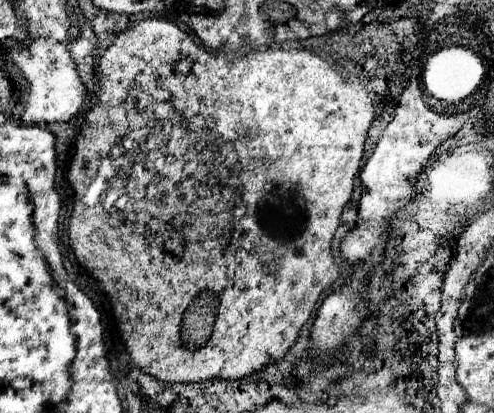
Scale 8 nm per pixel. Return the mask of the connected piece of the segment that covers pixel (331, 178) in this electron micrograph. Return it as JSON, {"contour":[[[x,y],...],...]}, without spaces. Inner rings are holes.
{"contour":[[[159,16],[159,18],[141,20],[137,26],[133,26],[133,28],[129,28],[129,30],[121,32],[121,34],[113,40],[113,44],[105,50],[103,58],[99,60],[99,80],[101,80],[101,94],[99,94],[97,106],[111,108],[111,104],[117,104],[117,102],[119,102],[119,104],[123,104],[123,108],[125,108],[125,102],[129,102],[131,106],[127,104],[127,108],[133,108],[133,110],[127,110],[127,112],[123,114],[123,120],[117,120],[117,122],[113,122],[113,124],[107,124],[107,122],[109,122],[109,120],[107,120],[107,110],[103,110],[103,112],[93,112],[93,116],[95,116],[97,120],[87,120],[87,126],[84,125],[85,120],[83,120],[83,124],[81,124],[80,134],[75,142],[73,162],[71,162],[69,170],[67,170],[67,182],[69,182],[69,186],[73,188],[73,194],[75,194],[75,198],[73,198],[73,214],[71,214],[71,220],[69,220],[69,246],[71,246],[71,250],[75,252],[79,264],[89,272],[91,278],[95,278],[95,280],[99,282],[99,286],[103,288],[103,292],[111,298],[111,308],[113,308],[113,314],[115,314],[115,320],[117,320],[117,328],[119,328],[119,334],[121,334],[121,338],[123,338],[123,342],[125,342],[127,354],[131,356],[133,366],[139,368],[139,370],[143,370],[145,374],[149,374],[149,376],[161,380],[161,382],[175,384],[175,382],[199,382],[199,380],[213,380],[213,378],[217,378],[217,380],[241,380],[241,378],[247,378],[249,374],[255,374],[257,370],[263,370],[265,366],[269,366],[269,364],[273,364],[273,362],[279,362],[279,360],[287,354],[287,350],[295,344],[295,340],[299,338],[299,332],[301,332],[303,324],[309,320],[311,310],[315,308],[315,304],[317,304],[317,300],[319,300],[321,294],[339,278],[339,270],[341,270],[341,268],[333,262],[331,240],[333,240],[333,236],[335,236],[335,230],[339,228],[341,212],[343,212],[345,204],[351,200],[351,194],[353,194],[353,176],[357,176],[357,172],[359,172],[359,160],[361,160],[361,156],[363,156],[365,134],[367,134],[367,130],[369,130],[369,126],[371,126],[371,122],[373,122],[373,100],[371,100],[371,92],[367,90],[367,80],[365,80],[361,68],[355,68],[353,72],[343,72],[343,70],[339,70],[335,64],[331,64],[331,62],[327,62],[327,60],[323,60],[323,58],[319,58],[319,56],[307,52],[307,50],[287,50],[278,46],[270,46],[270,48],[265,50],[245,50],[245,52],[207,52],[205,48],[199,48],[199,46],[193,42],[193,38],[191,38],[185,30],[181,30],[177,24],[169,22],[167,18],[161,18],[161,16]],[[229,104],[247,104],[247,112],[241,112],[241,114],[247,114],[247,116],[249,116],[249,126],[265,128],[267,132],[271,130],[271,146],[277,148],[277,152],[269,152],[269,164],[271,164],[271,168],[269,168],[269,180],[267,180],[267,184],[229,184]],[[141,138],[149,138],[149,140],[155,140],[155,142],[153,142],[153,144],[141,144]],[[123,222],[145,222],[145,224],[147,224],[147,222],[149,222],[149,224],[155,222],[157,230],[149,234],[149,228],[141,228],[141,230],[139,230],[139,228],[125,228],[125,226],[121,226]],[[181,222],[183,222],[183,232],[185,232],[187,242],[185,242],[185,250],[181,252],[183,256],[177,258],[177,256],[165,252],[163,242],[167,240],[167,236],[169,236],[171,230],[181,230]]]}

